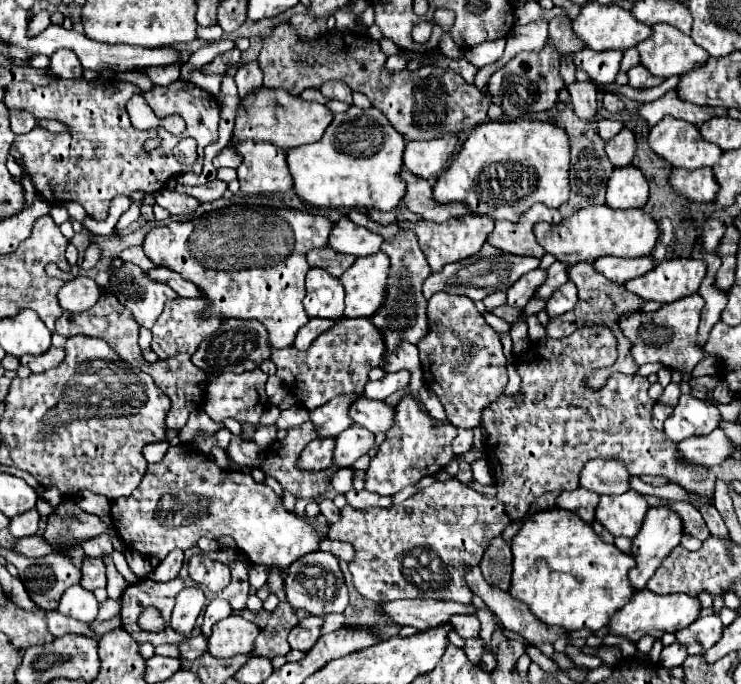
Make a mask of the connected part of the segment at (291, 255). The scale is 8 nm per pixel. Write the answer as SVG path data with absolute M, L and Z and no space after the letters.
M233 205L185 223L169 223L151 229L145 235L143 251L155 265L173 269L199 287L203 299L207 299L207 309L203 311L205 317L217 315L221 319L261 321L269 333L269 347L285 349L293 345L293 335L297 335L299 327L309 321L301 303L305 297L305 273L309 269L305 255L313 247L327 245L331 229L333 223L321 215L261 205Z

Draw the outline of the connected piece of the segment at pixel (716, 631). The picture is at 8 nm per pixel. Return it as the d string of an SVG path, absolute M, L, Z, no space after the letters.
M707 615L707 617L699 617L689 627L677 631L675 637L679 643L687 647L689 655L699 655L719 641L721 631L723 631L721 619L715 615Z

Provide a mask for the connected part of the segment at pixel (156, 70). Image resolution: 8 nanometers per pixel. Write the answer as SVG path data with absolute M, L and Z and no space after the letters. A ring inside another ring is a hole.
M147 67L143 73L155 83L155 85L169 85L179 79L179 67Z

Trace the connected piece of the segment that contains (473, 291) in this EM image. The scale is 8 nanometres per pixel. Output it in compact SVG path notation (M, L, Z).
M483 245L483 249L465 259L465 261L457 261L457 263L449 263L443 267L443 271L439 273L431 273L429 279L425 279L425 287L423 287L423 293L425 297L429 299L431 295L439 293L439 291L445 291L445 293L455 293L455 295L467 295L471 297L473 301L479 301L483 297L487 297L489 293L495 293L495 291L505 291L507 287L511 287L521 275L533 271L539 267L539 259L537 257L517 257L517 255L509 255L509 253L503 253L503 251L497 251L493 249L491 245Z

